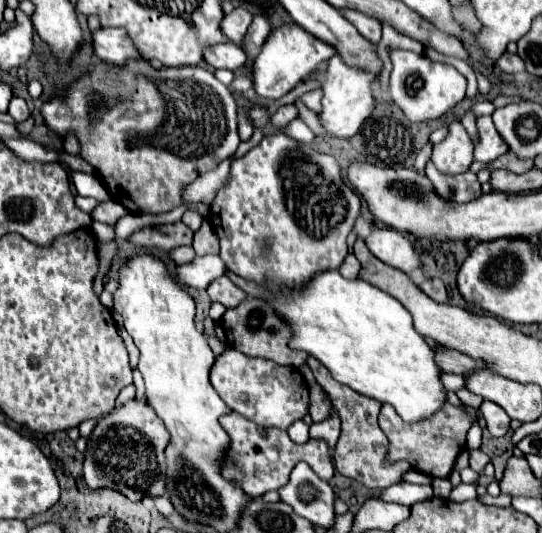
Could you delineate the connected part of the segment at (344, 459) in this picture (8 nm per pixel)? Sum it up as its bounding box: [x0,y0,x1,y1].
[308,358,410,490]

